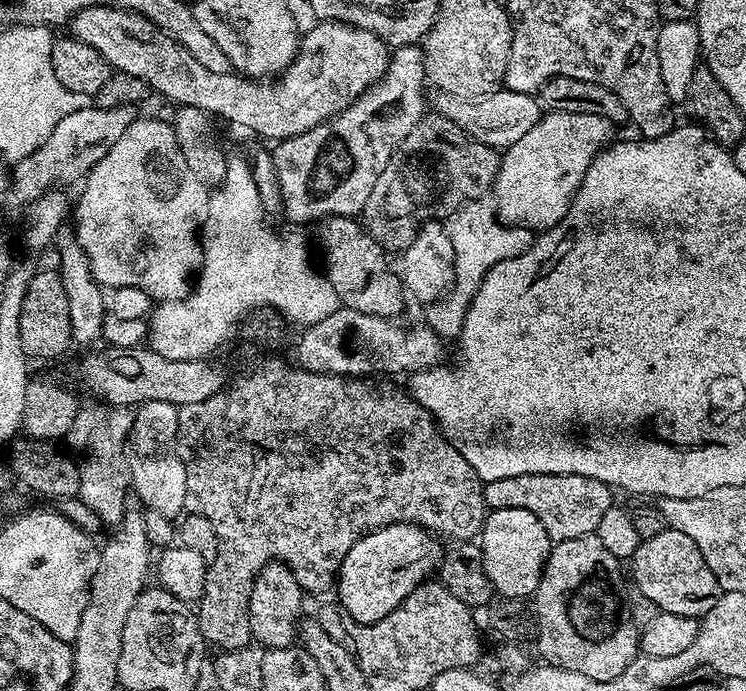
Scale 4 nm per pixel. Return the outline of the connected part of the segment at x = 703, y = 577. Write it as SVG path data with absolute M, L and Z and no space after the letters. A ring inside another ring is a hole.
M667 528L654 538L641 540L638 550L634 550L630 561L630 576L636 579L635 587L650 598L661 612L682 614L703 618L718 602L722 589L718 578L706 566L706 558L698 551L698 546L682 530Z

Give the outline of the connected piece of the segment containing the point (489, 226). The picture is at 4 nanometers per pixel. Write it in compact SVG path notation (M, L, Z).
M472 200L469 204L463 204L447 221L446 227L454 242L456 278L442 302L432 302L427 305L428 317L426 317L428 327L434 329L441 338L459 337L462 322L466 318L466 310L488 272L496 264L525 252L534 239L533 233L527 228L509 228L507 224L503 224L495 211L486 205L484 200Z

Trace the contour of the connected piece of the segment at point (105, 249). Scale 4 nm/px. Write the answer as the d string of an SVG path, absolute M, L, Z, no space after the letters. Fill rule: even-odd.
M138 118L130 126L126 126L126 134L122 134L122 138L118 138L118 142L114 142L114 146L110 146L110 154L106 154L106 158L102 158L102 162L98 162L89 170L82 181L82 187L84 189L80 192L80 198L76 204L74 202L74 218L76 214L74 235L78 246L82 246L86 258L90 262L90 270L94 274L96 283L108 290L122 287L137 288L144 291L152 302L170 304L175 300L185 300L193 290L194 281L200 271L200 265L204 263L204 249L200 243L200 230L204 223L204 216L208 213L210 192L205 184L192 173L190 166L186 166L186 158L182 158L182 150L178 150L175 127L155 118L149 118L149 120Z

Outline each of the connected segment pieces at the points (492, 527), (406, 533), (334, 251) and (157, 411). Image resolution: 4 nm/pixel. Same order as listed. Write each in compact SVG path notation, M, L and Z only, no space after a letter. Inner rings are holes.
M491 510L485 515L478 543L493 589L501 596L528 598L535 593L542 578L554 541L546 534L546 526L530 510Z
M385 524L384 527L366 534L354 546L350 546L350 554L342 558L340 574L336 578L334 593L340 599L343 615L354 618L357 624L376 624L386 614L390 614L420 584L429 579L428 576L437 571L442 559L441 541L425 528L416 524Z
M332 216L319 221L319 228L320 244L328 248L324 252L322 275L330 282L330 286L334 286L337 301L343 307L358 310L362 314L374 314L386 320L399 317L399 312L404 308L406 289L394 268L392 273L385 249L374 242L363 223L350 216Z
M148 400L131 413L126 433L126 451L130 457L130 488L135 499L147 511L157 512L173 521L185 511L186 502L186 462L182 462L177 434L177 405L157 400Z

